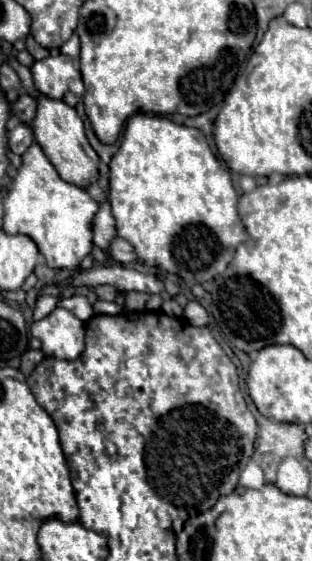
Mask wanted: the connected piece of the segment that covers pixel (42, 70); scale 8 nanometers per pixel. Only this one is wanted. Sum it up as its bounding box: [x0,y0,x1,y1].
[32,54,80,98]

